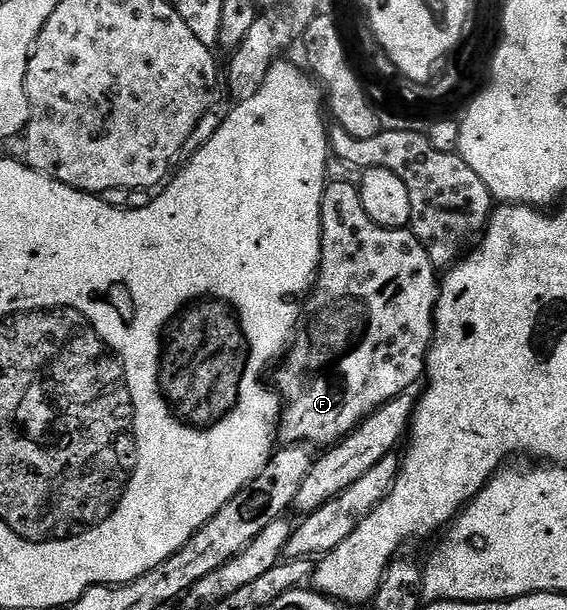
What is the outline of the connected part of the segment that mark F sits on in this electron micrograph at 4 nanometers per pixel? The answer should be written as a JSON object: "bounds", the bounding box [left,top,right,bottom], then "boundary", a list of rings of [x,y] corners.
{"bounds":[277,181,441,448],"boundary":[[[354,181],[326,183],[321,224],[323,251],[319,257],[319,272],[306,299],[305,313],[293,345],[286,351],[282,363],[283,403],[277,438],[288,446],[306,444],[311,448],[330,448],[350,436],[374,410],[380,410],[386,402],[424,377],[427,351],[435,336],[435,302],[441,282],[429,260],[429,252],[425,252],[421,240],[417,240],[410,229],[390,230],[373,224],[361,205],[359,187]]]}

